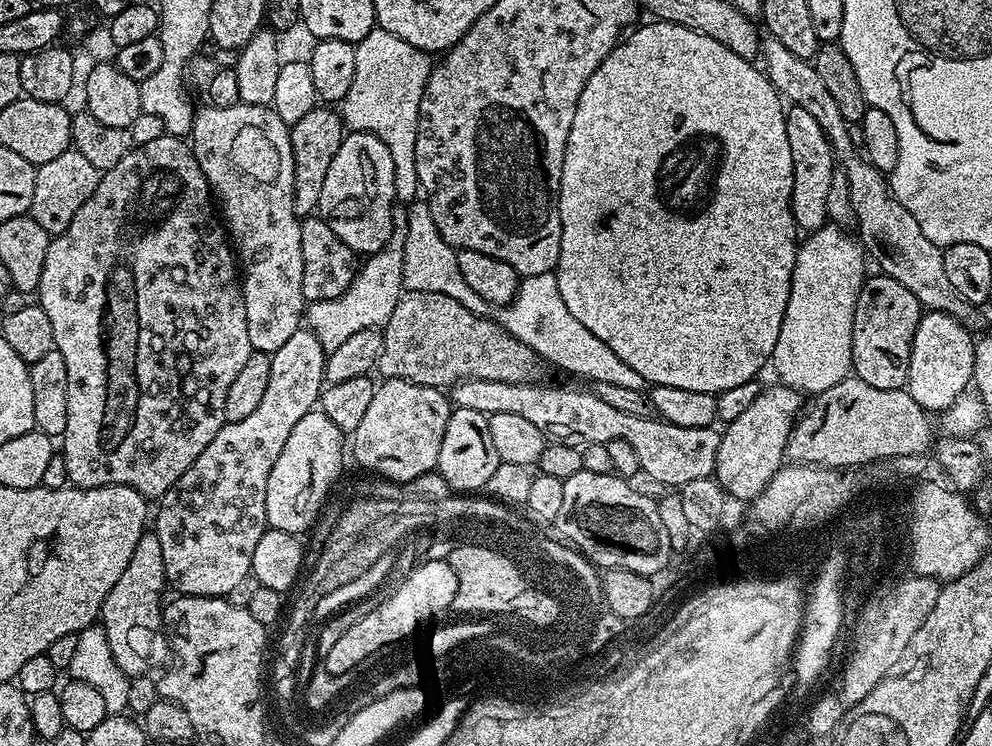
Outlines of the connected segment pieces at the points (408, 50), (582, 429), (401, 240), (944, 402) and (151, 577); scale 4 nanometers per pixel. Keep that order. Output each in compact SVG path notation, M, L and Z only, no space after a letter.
M379 26L372 28L370 34L366 34L366 38L354 47L354 82L350 82L350 90L342 102L345 129L369 132L386 142L386 150L390 150L390 158L394 158L397 201L411 202L421 191L414 158L415 136L419 124L419 104L434 67L433 57Z
M464 380L450 388L450 400L455 407L478 410L487 417L519 414L556 442L577 446L609 444L611 440L630 442L638 453L640 470L667 486L681 486L715 473L720 441L720 432L715 427L691 428L674 426L659 418L634 418L634 414L622 414L622 410L614 410L614 406L602 402L595 391L571 388L568 384L540 383Z
M396 205L392 210L391 234L388 244L382 250L371 253L359 265L355 278L347 290L336 299L311 301L305 309L305 321L322 344L325 353L333 352L359 330L379 329L387 320L402 296L404 287L404 256L407 233L407 207Z
M925 311L918 322L918 330L914 334L914 346L910 350L910 374L906 390L929 414L944 413L952 406L956 399L969 391L974 374L974 354L976 340L971 336L965 325L959 324L956 319L945 312Z
M146 534L138 542L138 546L134 546L134 554L130 554L130 562L126 566L126 570L122 570L122 578L118 578L118 582L114 582L114 590L110 590L110 594L106 594L106 598L102 602L99 619L102 621L103 627L113 637L152 636L159 633L162 626L156 622L156 617L162 614L160 595L163 594L164 588L166 589L166 581L162 562L162 542L158 542L158 538L154 534Z

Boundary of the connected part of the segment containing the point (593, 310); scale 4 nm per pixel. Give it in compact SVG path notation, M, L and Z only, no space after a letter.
M665 20L648 23L652 24L641 23L632 30L637 32L629 31L617 43L602 66L590 74L582 98L578 98L578 110L574 110L574 126L570 126L565 161L562 162L561 252L554 271L566 310L570 310L594 338L606 342L622 362L645 379L646 385L682 386L682 390L719 394L730 390L730 386L742 386L742 382L750 382L761 375L759 372L766 368L774 354L786 302L790 298L798 229L792 217L794 161L790 158L790 141L786 138L786 108L775 86L757 65L757 69L752 65L755 63L749 57L726 50L722 42L698 34L698 30Z

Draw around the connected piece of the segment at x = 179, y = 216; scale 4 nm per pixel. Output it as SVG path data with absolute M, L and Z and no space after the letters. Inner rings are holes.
M165 134L154 138L154 142L135 145L126 158L118 162L118 166L101 175L94 194L90 194L90 198L82 202L82 210L74 214L74 222L49 239L46 263L42 265L38 303L42 310L46 310L46 318L50 318L55 351L66 358L66 430L62 437L62 455L66 462L68 484L78 488L117 484L130 486L145 498L165 496L174 482L186 474L194 458L198 458L198 454L214 442L214 434L218 434L226 422L226 390L230 390L230 382L234 382L238 370L242 370L246 358L250 358L254 350L250 330L246 330L246 306L244 290L238 279L238 260L226 235L225 225L214 207L208 180L202 174L202 166L198 166L187 139Z

